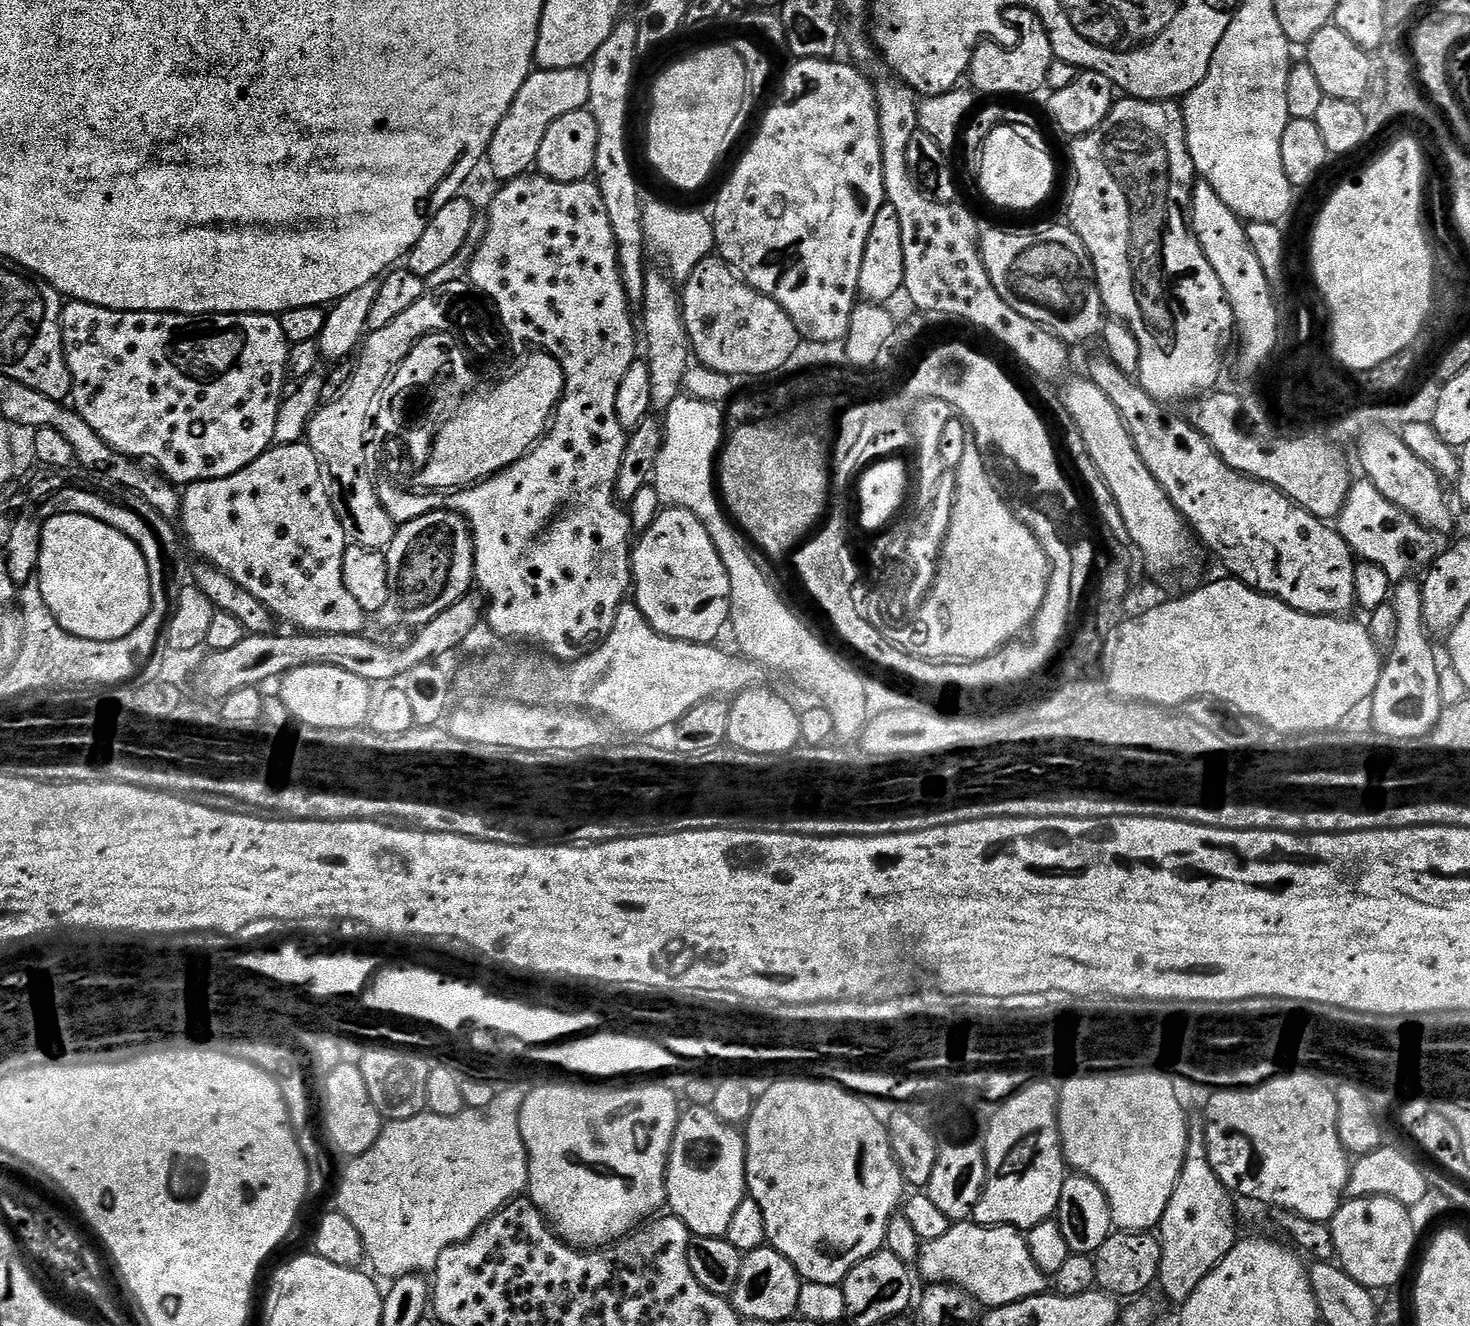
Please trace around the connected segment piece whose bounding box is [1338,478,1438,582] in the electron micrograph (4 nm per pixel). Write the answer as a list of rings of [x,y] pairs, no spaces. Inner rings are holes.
[[[1367,478],[1353,479],[1352,489],[1338,517],[1338,531],[1360,560],[1382,566],[1393,582],[1407,580],[1416,571],[1419,573],[1427,569],[1438,555],[1438,548],[1432,545],[1433,533],[1410,514],[1391,504],[1385,496],[1378,494]]]

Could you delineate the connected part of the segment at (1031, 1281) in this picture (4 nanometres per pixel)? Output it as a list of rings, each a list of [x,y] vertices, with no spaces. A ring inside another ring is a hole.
[[[975,1222],[953,1223],[942,1238],[923,1241],[918,1276],[928,1280],[924,1282],[929,1285],[953,1284],[955,1288],[970,1293],[977,1305],[988,1310],[1037,1296],[1050,1288],[1049,1277],[1038,1270],[1038,1262],[1030,1258],[1028,1242],[1021,1229],[1010,1226],[987,1228]]]

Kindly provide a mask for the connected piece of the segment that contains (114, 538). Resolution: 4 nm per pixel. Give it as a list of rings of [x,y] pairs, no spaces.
[[[64,512],[60,516],[49,516],[43,521],[41,527],[39,573],[42,598],[46,602],[50,614],[54,614],[56,621],[66,631],[78,638],[94,639],[99,642],[109,642],[118,638],[125,638],[126,634],[130,634],[142,622],[143,618],[146,617],[147,611],[151,608],[151,576],[150,570],[146,570],[146,558],[142,554],[142,550],[138,550],[138,546],[134,546],[134,542],[126,534],[106,526],[106,522],[98,522],[89,516]]]

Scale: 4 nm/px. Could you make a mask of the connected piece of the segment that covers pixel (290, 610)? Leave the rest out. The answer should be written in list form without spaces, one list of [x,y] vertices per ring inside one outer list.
[[[307,442],[296,444],[276,444],[257,458],[250,462],[238,474],[230,474],[226,478],[217,480],[199,480],[197,484],[189,484],[183,489],[180,501],[179,523],[182,526],[182,536],[194,551],[197,552],[201,561],[212,564],[218,571],[229,575],[242,589],[250,594],[272,612],[277,621],[285,620],[288,624],[293,624],[293,629],[302,632],[325,632],[326,634],[361,634],[365,631],[364,620],[366,614],[362,606],[358,606],[358,601],[350,595],[350,590],[346,590],[346,582],[342,574],[342,562],[350,543],[346,530],[342,530],[342,522],[338,522],[338,514],[334,514],[334,506],[330,502],[328,487],[324,481],[323,470],[320,460],[314,454],[314,450]]]

